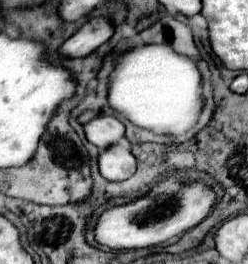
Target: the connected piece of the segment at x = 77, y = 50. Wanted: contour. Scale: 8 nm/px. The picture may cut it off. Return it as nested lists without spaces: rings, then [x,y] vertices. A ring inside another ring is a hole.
[[[94,18],[86,22],[76,34],[72,34],[58,48],[58,54],[64,58],[84,58],[92,54],[112,36],[112,24],[108,18]]]

